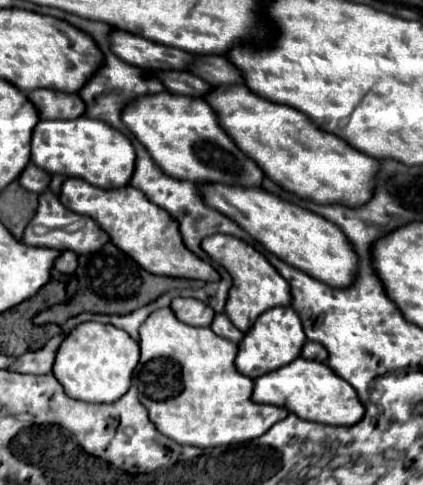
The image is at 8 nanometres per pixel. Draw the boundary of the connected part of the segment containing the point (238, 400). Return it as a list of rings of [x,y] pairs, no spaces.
[[[169,307],[157,309],[141,325],[141,361],[135,369],[135,383],[139,389],[139,401],[149,411],[149,417],[159,433],[165,437],[193,447],[219,447],[231,443],[243,443],[261,437],[277,421],[283,421],[289,411],[277,405],[261,405],[251,401],[253,381],[235,369],[237,345],[229,339],[217,337],[209,327],[191,327],[181,323]]]

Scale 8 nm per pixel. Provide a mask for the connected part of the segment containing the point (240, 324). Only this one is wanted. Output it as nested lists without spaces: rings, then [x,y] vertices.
[[[209,235],[205,237],[205,241],[201,243],[201,247],[207,251],[207,255],[217,261],[219,265],[223,265],[229,275],[233,277],[233,287],[229,291],[229,299],[225,305],[225,313],[229,315],[229,319],[233,321],[233,325],[237,329],[241,329],[243,333],[247,333],[251,329],[251,325],[255,323],[255,319],[271,309],[271,307],[285,307],[291,303],[291,291],[289,291],[289,283],[277,273],[277,269],[273,269],[273,265],[249,243],[233,237],[233,235]]]

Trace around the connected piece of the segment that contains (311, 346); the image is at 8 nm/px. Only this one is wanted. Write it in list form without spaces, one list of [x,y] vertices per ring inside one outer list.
[[[307,341],[307,343],[305,343],[305,349],[303,349],[303,353],[301,353],[301,357],[325,363],[325,361],[327,361],[327,351],[325,351],[325,349],[323,349],[323,347],[319,345],[319,343],[313,343],[313,341]]]

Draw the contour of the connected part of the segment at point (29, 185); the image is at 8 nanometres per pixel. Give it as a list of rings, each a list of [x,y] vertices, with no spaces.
[[[29,163],[25,171],[19,175],[21,185],[25,185],[25,189],[33,189],[33,193],[43,193],[49,187],[49,179],[51,175],[33,163]]]

